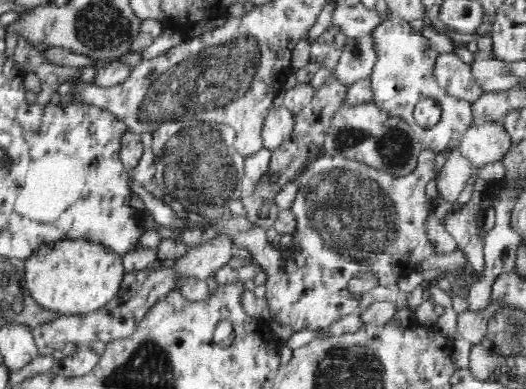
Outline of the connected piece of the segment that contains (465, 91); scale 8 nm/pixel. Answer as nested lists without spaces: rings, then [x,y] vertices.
[[[438,53],[434,64],[436,83],[449,96],[472,103],[483,92],[471,72],[471,64],[451,53]]]

